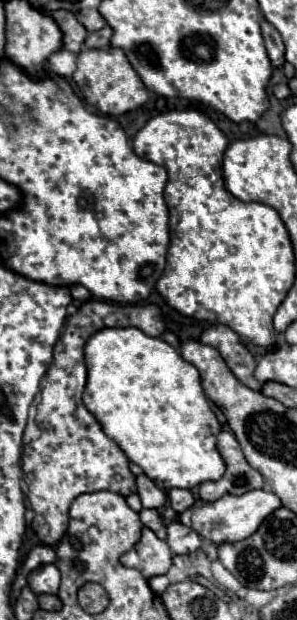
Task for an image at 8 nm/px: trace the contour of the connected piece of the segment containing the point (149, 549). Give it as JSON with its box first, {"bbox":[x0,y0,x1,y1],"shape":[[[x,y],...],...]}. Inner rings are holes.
{"bbox":[121,527,171,579],"shape":[[[143,527],[141,541],[121,557],[121,563],[143,573],[145,579],[165,575],[171,567],[171,549],[165,541],[157,539],[151,529]]]}

